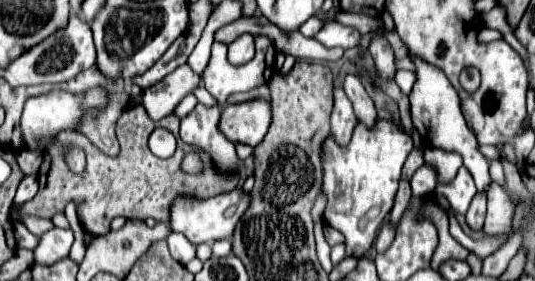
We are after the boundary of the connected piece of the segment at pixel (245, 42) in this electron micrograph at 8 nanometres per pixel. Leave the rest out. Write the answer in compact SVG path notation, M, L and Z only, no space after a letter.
M240 34L232 44L228 44L228 60L232 64L246 64L254 56L252 34Z

